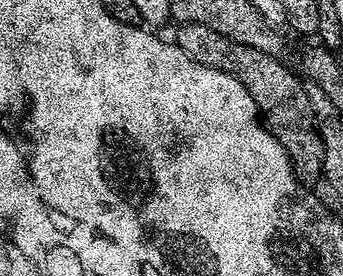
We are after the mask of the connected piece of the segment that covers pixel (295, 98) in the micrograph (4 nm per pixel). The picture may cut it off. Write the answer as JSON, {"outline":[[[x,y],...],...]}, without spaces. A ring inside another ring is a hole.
{"outline":[[[180,23],[175,28],[174,43],[182,51],[186,51],[188,57],[193,57],[206,67],[234,75],[244,84],[246,91],[250,91],[264,126],[288,152],[296,176],[305,182],[319,178],[324,172],[324,144],[312,112],[312,104],[304,90],[305,82],[291,68],[288,70],[280,57],[271,57],[269,53],[263,53],[254,47],[234,43],[226,35],[202,23]]]}

